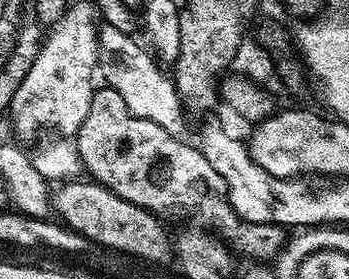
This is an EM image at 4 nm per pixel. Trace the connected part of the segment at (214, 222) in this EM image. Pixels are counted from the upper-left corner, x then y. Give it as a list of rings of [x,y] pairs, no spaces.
[[[154,125],[147,134],[147,144],[124,157],[123,166],[105,165],[97,162],[92,175],[96,183],[110,188],[119,198],[127,198],[135,206],[152,212],[158,218],[165,216],[190,216],[190,221],[216,234],[226,241],[238,257],[249,256],[253,262],[269,262],[285,246],[286,229],[279,224],[256,224],[240,220],[227,196],[227,186],[219,178],[219,170],[207,162],[200,147],[185,143],[167,134],[163,126]]]

